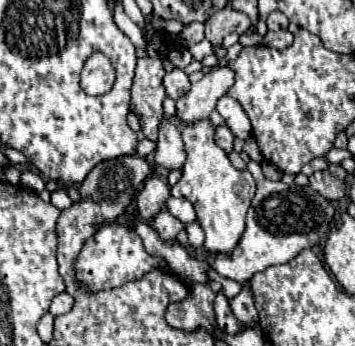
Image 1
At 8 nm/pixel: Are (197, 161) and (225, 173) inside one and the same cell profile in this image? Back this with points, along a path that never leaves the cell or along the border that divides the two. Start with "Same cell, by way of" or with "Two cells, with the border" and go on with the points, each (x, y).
Same cell, by way of (212, 167)

